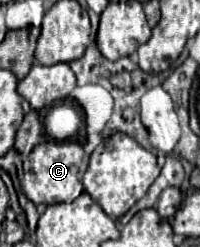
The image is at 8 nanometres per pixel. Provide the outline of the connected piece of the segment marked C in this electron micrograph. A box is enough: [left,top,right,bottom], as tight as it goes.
[23,141,89,205]

